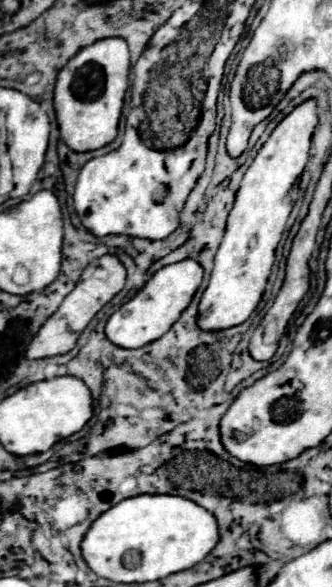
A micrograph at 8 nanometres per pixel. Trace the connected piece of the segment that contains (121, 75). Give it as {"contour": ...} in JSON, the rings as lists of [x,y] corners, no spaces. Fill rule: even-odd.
{"contour":[[[100,39],[80,49],[58,73],[54,89],[54,111],[62,141],[76,153],[86,153],[112,143],[128,89],[130,53],[124,39]]]}

